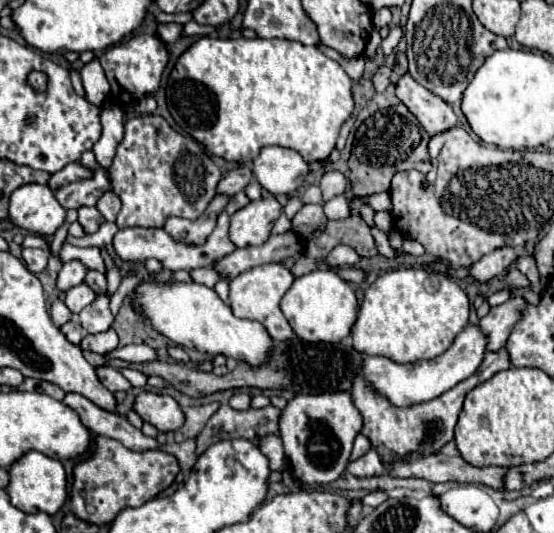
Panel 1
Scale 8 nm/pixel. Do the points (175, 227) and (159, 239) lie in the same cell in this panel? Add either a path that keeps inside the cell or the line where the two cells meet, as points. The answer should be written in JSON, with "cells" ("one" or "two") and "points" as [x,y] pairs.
{"cells":"two","points":[[164,229],[177,242],[200,246],[206,242],[209,234],[213,232],[214,227],[217,225],[218,217],[224,211]]}

